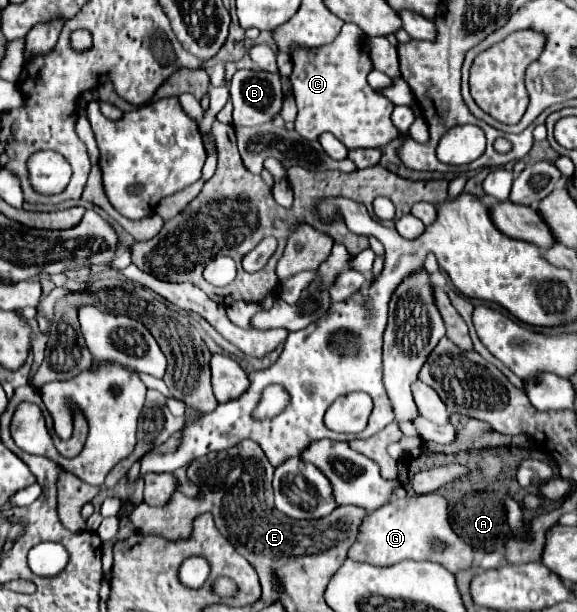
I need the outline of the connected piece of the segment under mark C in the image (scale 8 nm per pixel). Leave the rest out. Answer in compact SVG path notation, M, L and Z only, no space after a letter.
M344 23L340 35L320 49L298 49L292 53L294 71L290 75L292 93L298 105L296 131L304 139L318 139L322 133L332 133L348 150L356 147L380 147L398 135L390 121L394 105L376 95L366 81L372 69L370 57L360 41L366 35L352 23Z

